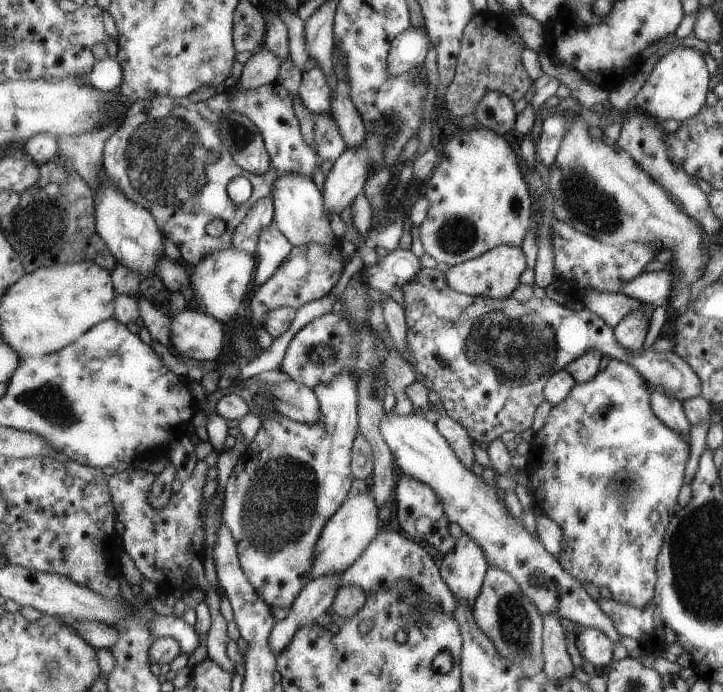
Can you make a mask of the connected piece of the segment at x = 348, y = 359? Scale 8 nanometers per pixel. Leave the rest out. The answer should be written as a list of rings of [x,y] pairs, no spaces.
[[[330,312],[312,320],[292,338],[280,370],[288,374],[291,380],[312,390],[321,383],[331,383],[342,370],[350,369],[353,365],[359,367],[357,376],[360,378],[369,369],[384,362],[384,356],[375,350],[376,343],[378,339],[368,326],[362,325],[361,334],[358,336],[346,317]]]

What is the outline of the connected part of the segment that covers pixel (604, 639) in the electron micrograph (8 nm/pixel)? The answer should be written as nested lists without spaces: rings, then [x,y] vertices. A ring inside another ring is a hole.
[[[586,627],[576,637],[576,647],[582,659],[592,663],[596,669],[606,667],[613,660],[616,644],[599,629]]]

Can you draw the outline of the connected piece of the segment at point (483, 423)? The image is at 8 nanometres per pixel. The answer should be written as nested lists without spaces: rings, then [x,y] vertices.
[[[428,262],[425,263],[424,268],[422,268],[416,277],[408,282],[403,288],[404,299],[403,310],[405,311],[405,318],[407,323],[407,360],[411,360],[414,364],[413,370],[415,371],[417,380],[425,385],[429,391],[436,391],[442,402],[442,407],[444,407],[444,414],[450,416],[450,418],[455,419],[470,436],[470,439],[476,443],[492,443],[494,440],[500,438],[505,432],[515,432],[516,435],[530,429],[532,426],[532,420],[534,420],[534,412],[538,408],[538,404],[544,402],[545,394],[542,394],[542,380],[550,380],[556,372],[561,369],[566,369],[569,363],[572,363],[576,358],[583,356],[588,350],[594,350],[602,354],[602,356],[608,356],[627,364],[633,365],[638,368],[639,372],[642,373],[643,378],[650,385],[650,389],[655,389],[656,391],[661,391],[667,393],[668,395],[674,396],[680,401],[690,399],[691,397],[698,397],[701,395],[701,381],[698,374],[688,365],[688,362],[684,361],[682,356],[672,352],[654,352],[653,349],[642,350],[641,352],[627,352],[622,345],[616,341],[614,336],[614,328],[607,324],[602,317],[597,316],[590,310],[583,307],[578,307],[575,304],[563,304],[558,305],[556,302],[549,300],[547,297],[540,299],[533,297],[527,302],[518,302],[514,297],[510,296],[505,299],[494,299],[491,297],[484,296],[471,296],[463,293],[458,293],[455,289],[452,289],[450,285],[447,284],[446,274],[440,272],[439,270],[432,267]]]

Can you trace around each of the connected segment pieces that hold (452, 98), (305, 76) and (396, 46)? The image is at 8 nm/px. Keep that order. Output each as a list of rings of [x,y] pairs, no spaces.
[[[476,12],[464,28],[455,76],[444,96],[444,105],[453,117],[473,114],[480,100],[490,92],[504,94],[512,101],[523,98],[533,86],[522,65],[521,54],[524,48],[525,41],[508,15]]]
[[[319,65],[301,74],[299,95],[312,114],[329,111],[332,92],[328,76]]]
[[[408,28],[394,41],[388,56],[388,72],[396,77],[415,69],[420,69],[424,63],[431,40],[421,28]]]

